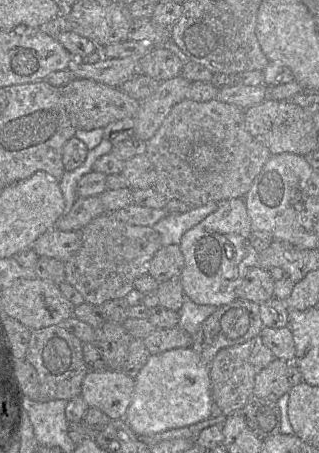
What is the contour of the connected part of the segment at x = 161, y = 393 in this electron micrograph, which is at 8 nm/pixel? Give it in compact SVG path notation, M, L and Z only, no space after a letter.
M191 347L175 348L149 356L146 364L135 377L134 394L124 419L131 430L139 437L149 437L210 418L212 401L209 365L204 363Z

